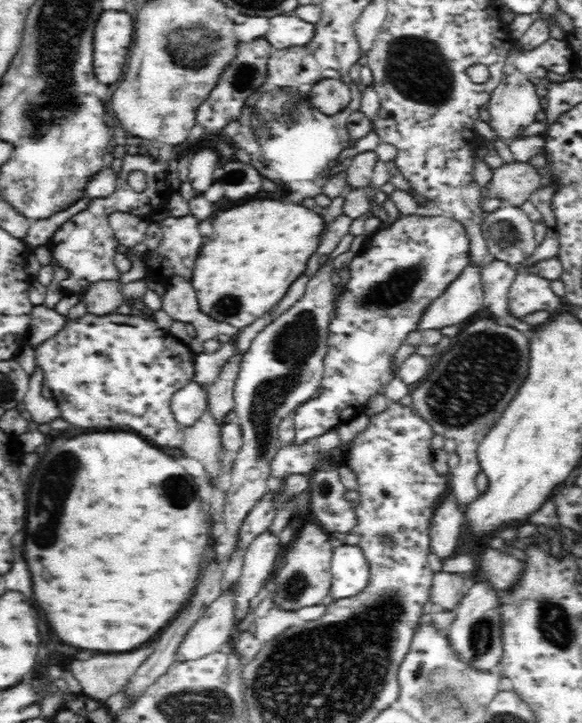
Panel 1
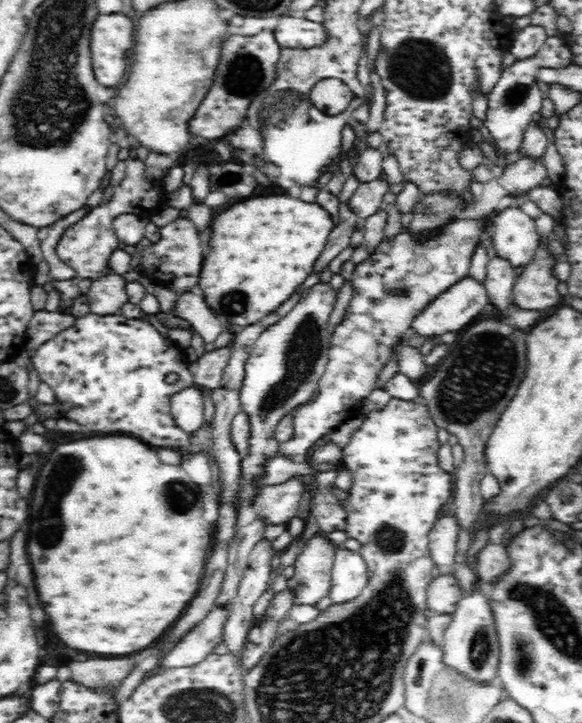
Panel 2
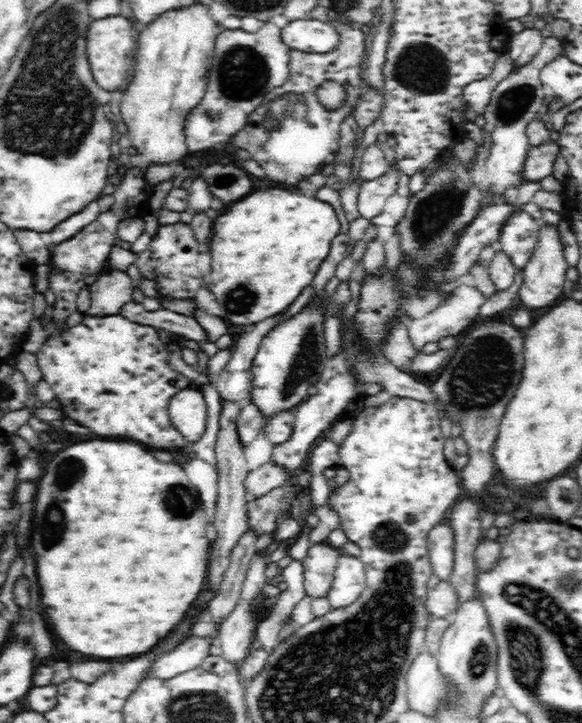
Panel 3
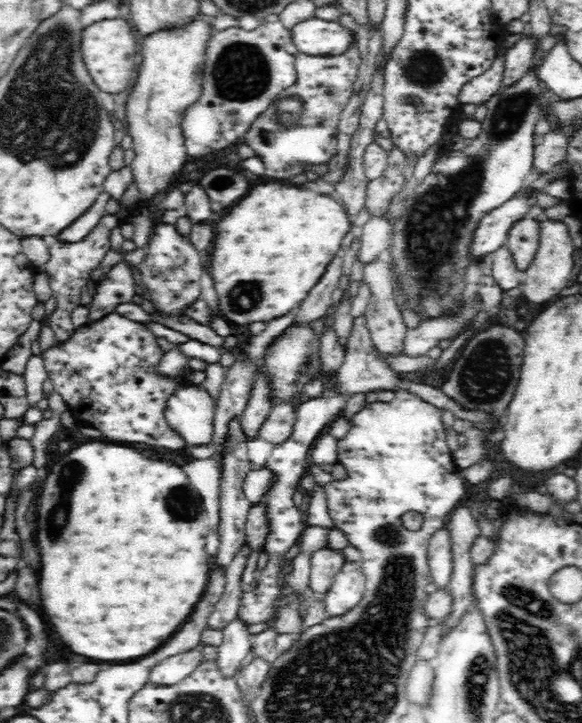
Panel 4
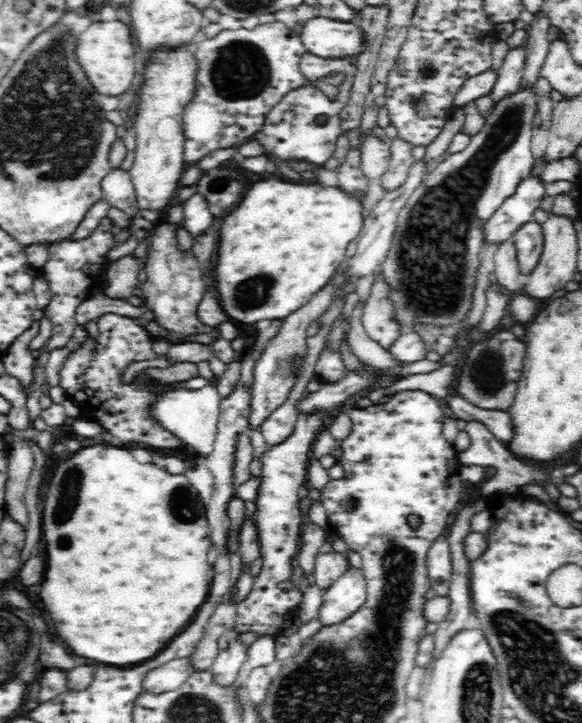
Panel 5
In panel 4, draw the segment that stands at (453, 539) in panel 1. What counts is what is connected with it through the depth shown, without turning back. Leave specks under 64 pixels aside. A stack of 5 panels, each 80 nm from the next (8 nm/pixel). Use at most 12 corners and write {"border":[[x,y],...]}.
{"border":[[444,528],[430,537],[432,582],[447,590],[453,573],[451,540]]}

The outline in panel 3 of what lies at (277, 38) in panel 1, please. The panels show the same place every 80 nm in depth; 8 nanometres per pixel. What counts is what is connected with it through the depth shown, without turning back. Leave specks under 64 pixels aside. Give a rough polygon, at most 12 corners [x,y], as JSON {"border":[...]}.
{"border":[[296,20],[283,28],[292,50],[335,52],[342,43],[328,21]]}

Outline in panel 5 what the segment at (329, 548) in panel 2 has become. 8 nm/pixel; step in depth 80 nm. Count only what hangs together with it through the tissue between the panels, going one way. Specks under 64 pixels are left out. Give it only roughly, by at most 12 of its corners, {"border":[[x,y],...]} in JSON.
{"border":[[346,554],[316,556],[310,577],[321,590],[350,569]]}

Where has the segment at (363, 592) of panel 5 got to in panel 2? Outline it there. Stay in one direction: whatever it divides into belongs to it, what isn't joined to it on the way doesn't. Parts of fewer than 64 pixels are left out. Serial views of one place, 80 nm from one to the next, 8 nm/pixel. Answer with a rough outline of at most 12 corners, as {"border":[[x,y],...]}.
{"border":[[338,547],[329,597],[344,604],[367,585],[359,552]]}

